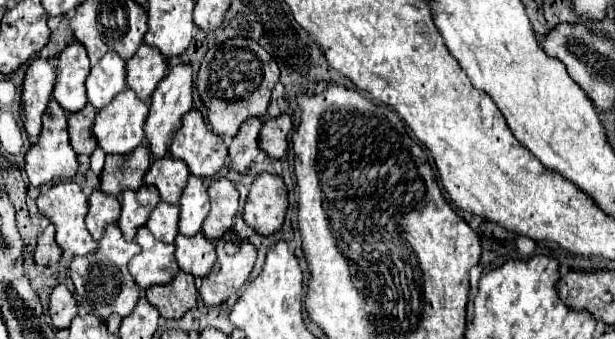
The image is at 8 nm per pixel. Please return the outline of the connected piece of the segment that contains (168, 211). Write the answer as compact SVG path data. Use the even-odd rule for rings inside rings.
M160 203L154 209L154 215L150 215L146 227L152 231L154 237L158 237L164 243L174 243L178 237L178 217L180 217L180 207L170 205L170 203Z

